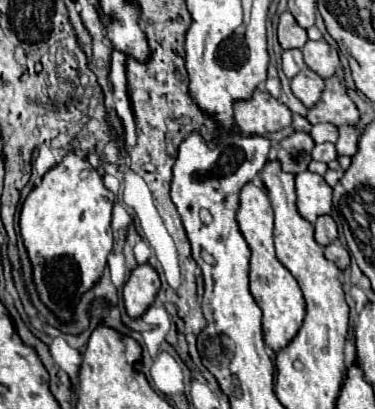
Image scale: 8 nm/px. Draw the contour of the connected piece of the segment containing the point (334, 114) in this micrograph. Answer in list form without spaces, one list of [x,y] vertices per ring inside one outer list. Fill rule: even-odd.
[[[334,74],[326,80],[326,88],[322,92],[320,102],[308,110],[310,124],[318,122],[330,122],[334,126],[342,124],[356,124],[358,122],[358,110],[352,104],[350,96],[346,94],[346,88],[340,84],[340,76]]]

